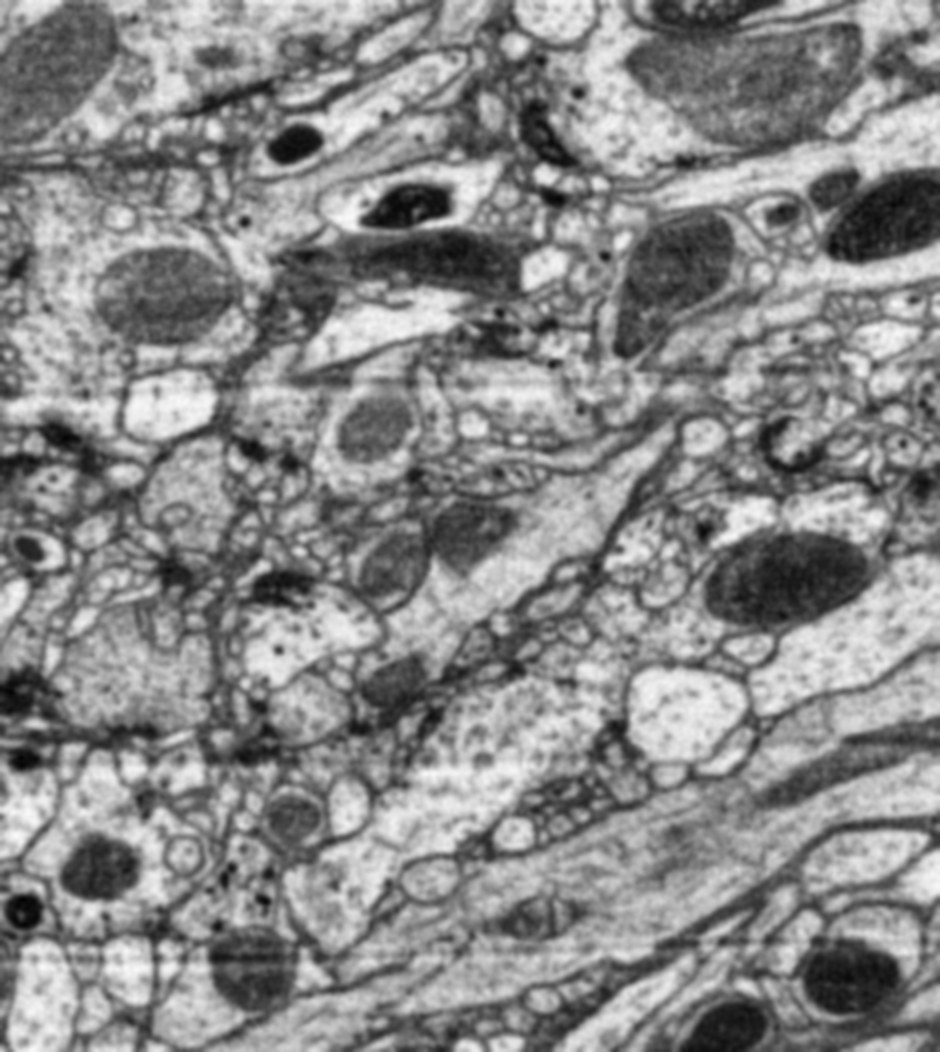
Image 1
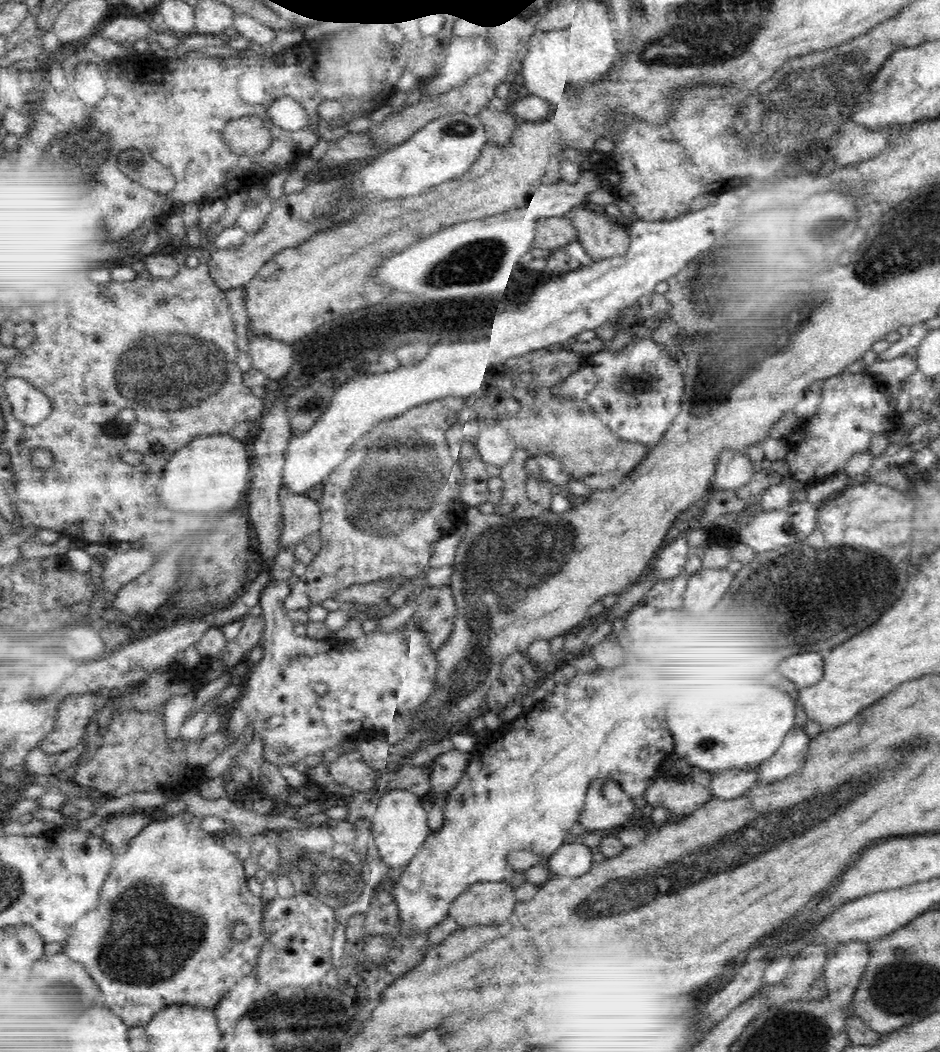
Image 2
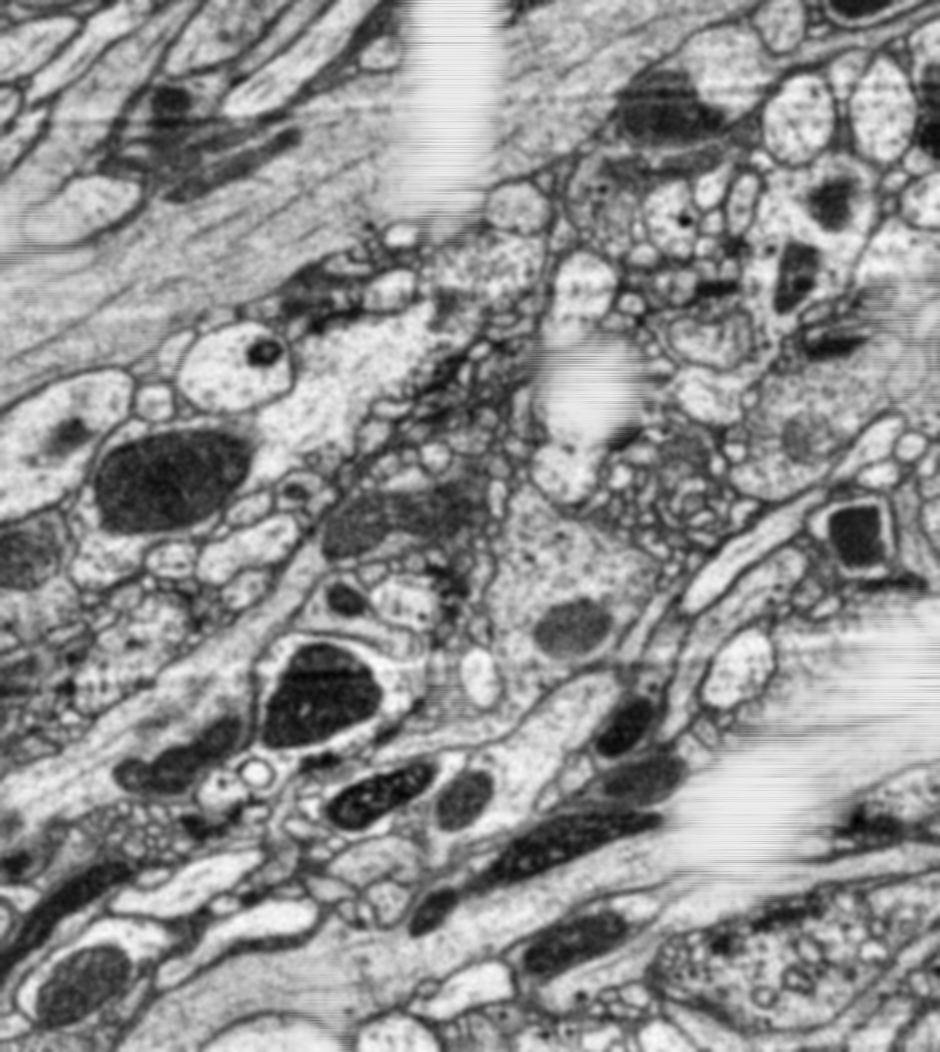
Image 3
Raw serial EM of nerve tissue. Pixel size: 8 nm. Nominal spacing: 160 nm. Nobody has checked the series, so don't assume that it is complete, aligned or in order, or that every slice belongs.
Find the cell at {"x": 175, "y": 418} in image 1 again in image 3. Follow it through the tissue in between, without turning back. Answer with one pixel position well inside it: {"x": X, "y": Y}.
{"x": 739, "y": 670}

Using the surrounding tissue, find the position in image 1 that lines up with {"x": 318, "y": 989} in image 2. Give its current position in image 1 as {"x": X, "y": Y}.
{"x": 271, "y": 920}

